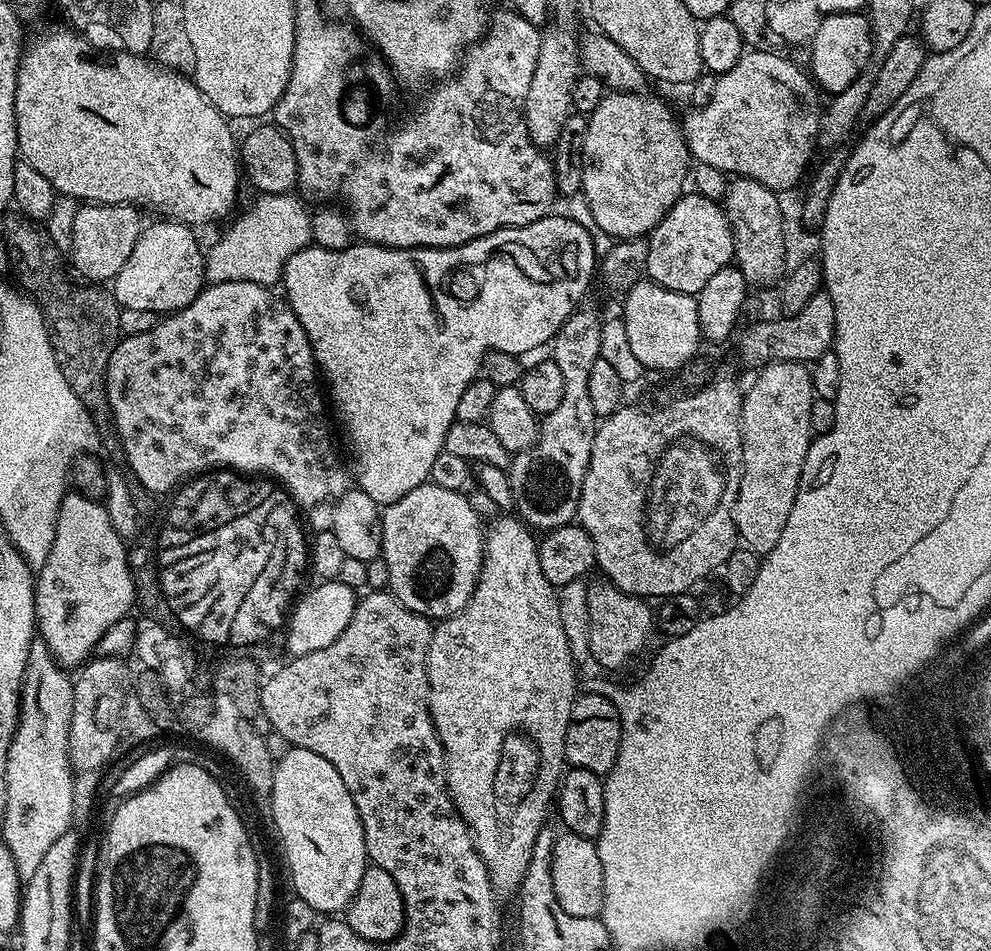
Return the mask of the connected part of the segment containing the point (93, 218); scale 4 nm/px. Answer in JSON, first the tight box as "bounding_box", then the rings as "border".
{"bounding_box":[70,203,142,282],"border":[[[85,203],[77,207],[76,218],[72,223],[72,247],[70,255],[76,268],[90,282],[105,280],[111,282],[126,266],[126,258],[130,258],[130,250],[138,242],[142,231],[139,207],[130,204],[94,204]]]}

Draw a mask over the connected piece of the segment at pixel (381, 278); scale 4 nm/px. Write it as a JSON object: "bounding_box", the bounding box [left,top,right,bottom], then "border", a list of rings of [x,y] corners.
{"bounding_box":[282,214,598,506],"border":[[[549,214],[538,222],[521,228],[503,228],[456,248],[387,248],[381,244],[353,242],[346,248],[309,246],[301,252],[295,252],[286,262],[282,277],[286,303],[294,310],[298,322],[302,322],[306,330],[319,371],[327,381],[327,395],[331,403],[332,400],[336,403],[336,412],[344,423],[344,432],[348,435],[348,444],[352,447],[353,458],[356,459],[355,483],[379,506],[387,506],[410,494],[410,490],[431,477],[428,475],[431,474],[436,459],[444,452],[448,431],[457,421],[458,400],[472,381],[481,375],[482,365],[489,352],[505,352],[520,358],[523,357],[523,352],[532,352],[543,344],[545,347],[556,337],[556,331],[572,317],[573,312],[581,307],[583,300],[580,299],[587,294],[588,287],[592,284],[592,275],[595,272],[597,275],[598,257],[590,232],[578,222],[570,220],[567,215],[556,215]]]}

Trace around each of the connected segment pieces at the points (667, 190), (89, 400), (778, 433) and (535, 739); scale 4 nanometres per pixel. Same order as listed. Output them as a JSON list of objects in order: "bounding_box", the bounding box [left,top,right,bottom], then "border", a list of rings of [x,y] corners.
[{"bounding_box":[582,91,690,241],"border":[[[613,91],[588,116],[582,191],[596,226],[617,241],[647,237],[676,205],[690,176],[681,125],[662,101],[648,95]]]},{"bounding_box":[2,210,122,429],"border":[[[12,210],[9,211],[7,216],[3,217],[2,231],[6,234],[8,259],[14,265],[14,272],[16,268],[16,276],[20,279],[21,285],[19,284],[19,287],[40,306],[40,312],[48,326],[48,334],[52,337],[52,349],[58,358],[58,366],[62,370],[66,382],[70,382],[70,390],[74,390],[74,394],[80,399],[80,405],[87,410],[92,418],[92,423],[96,425],[97,429],[111,429],[114,421],[112,419],[112,408],[108,405],[106,381],[108,379],[110,354],[122,339],[120,330],[122,309],[120,305],[117,304],[115,296],[107,291],[104,291],[105,293],[99,292],[96,289],[99,287],[75,288],[68,281],[68,272],[64,269],[63,258],[60,257],[63,256],[62,249],[52,241],[52,236],[49,234],[47,227],[31,220],[19,210]]]},{"bounding_box":[732,360,814,554],"border":[[[773,360],[771,364],[763,365],[755,376],[756,381],[746,388],[740,406],[744,466],[732,517],[743,547],[767,554],[774,550],[774,546],[778,546],[786,518],[790,518],[790,510],[794,510],[802,466],[814,439],[810,426],[814,393],[811,371],[803,364]]]},{"bounding_box":[426,517,578,889],"border":[[[497,517],[490,524],[485,535],[484,567],[480,570],[480,581],[476,583],[474,594],[463,612],[449,616],[435,625],[432,642],[428,651],[428,698],[426,707],[432,715],[432,721],[439,734],[440,744],[444,747],[444,766],[448,773],[448,790],[452,793],[459,811],[472,830],[472,839],[476,842],[476,853],[484,859],[488,876],[497,889],[519,889],[530,864],[530,854],[538,834],[545,827],[550,800],[557,793],[562,773],[566,768],[564,743],[568,719],[572,716],[572,701],[578,695],[576,689],[576,668],[572,665],[572,644],[568,641],[568,632],[564,629],[564,620],[560,617],[560,604],[556,601],[557,589],[543,576],[539,565],[539,545],[535,542],[531,529],[517,517]]]}]

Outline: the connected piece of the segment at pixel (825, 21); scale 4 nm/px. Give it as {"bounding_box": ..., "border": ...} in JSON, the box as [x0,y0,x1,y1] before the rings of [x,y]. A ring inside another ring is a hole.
{"bounding_box":[811,12,873,94],"border":[[[842,12],[828,14],[815,25],[812,40],[812,68],[811,75],[815,83],[835,94],[846,90],[865,71],[868,59],[873,59],[872,26],[864,14]],[[813,39],[813,40],[812,40]],[[821,84],[821,85],[820,85]]]}

